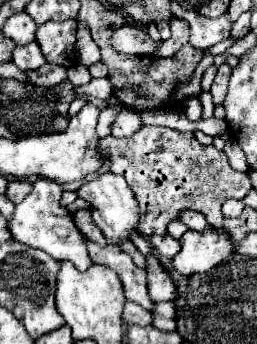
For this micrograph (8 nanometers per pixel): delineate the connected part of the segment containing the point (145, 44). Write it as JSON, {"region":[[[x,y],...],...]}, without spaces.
{"region":[[[126,24],[114,32],[112,48],[128,56],[152,56],[160,48],[160,42],[154,42],[144,26]]]}

